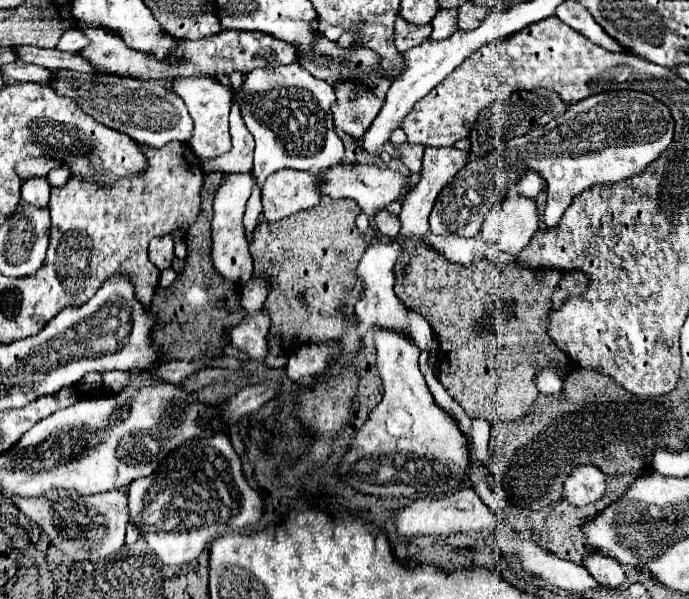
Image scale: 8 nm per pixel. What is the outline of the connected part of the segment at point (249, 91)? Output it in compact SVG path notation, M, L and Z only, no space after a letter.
M300 63L280 65L276 69L252 69L244 77L240 91L234 93L234 101L238 101L244 125L252 133L256 143L254 167L250 173L258 181L258 189L262 189L266 177L274 171L298 169L318 173L318 169L328 169L330 165L338 165L338 161L344 159L344 145L334 131L330 113L330 103L334 103L334 89L326 81L310 75Z

